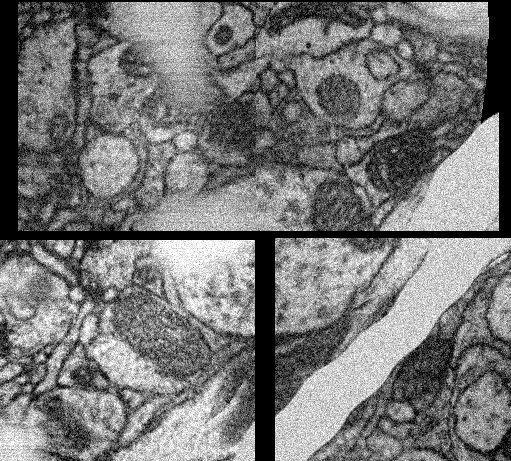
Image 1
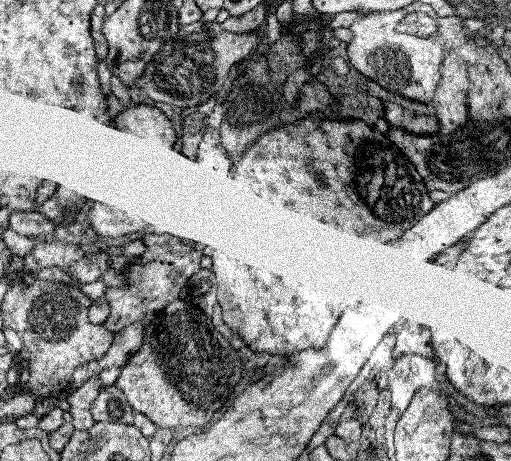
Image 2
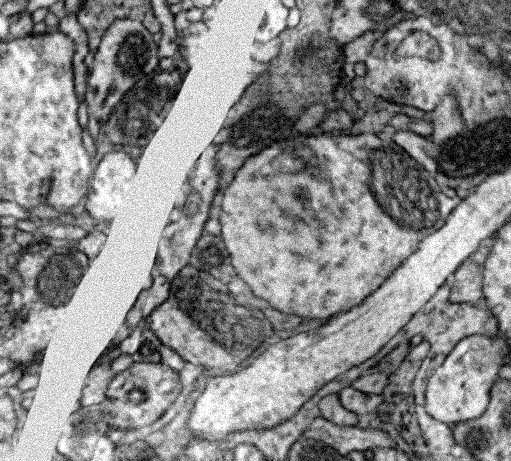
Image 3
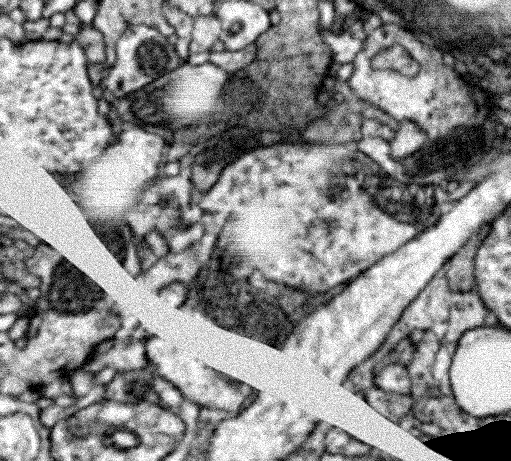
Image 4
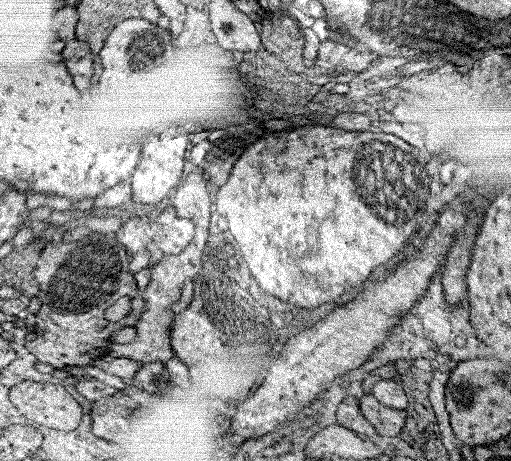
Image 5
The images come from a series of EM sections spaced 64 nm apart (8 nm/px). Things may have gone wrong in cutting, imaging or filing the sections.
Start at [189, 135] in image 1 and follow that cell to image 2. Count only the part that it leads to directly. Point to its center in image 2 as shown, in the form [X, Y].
[215, 120]

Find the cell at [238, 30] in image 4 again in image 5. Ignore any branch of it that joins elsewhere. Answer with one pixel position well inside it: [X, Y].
[232, 29]

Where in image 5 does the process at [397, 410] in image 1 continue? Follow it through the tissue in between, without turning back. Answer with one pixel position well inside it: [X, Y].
[389, 394]

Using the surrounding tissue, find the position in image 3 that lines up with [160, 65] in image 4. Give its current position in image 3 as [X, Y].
[143, 62]

